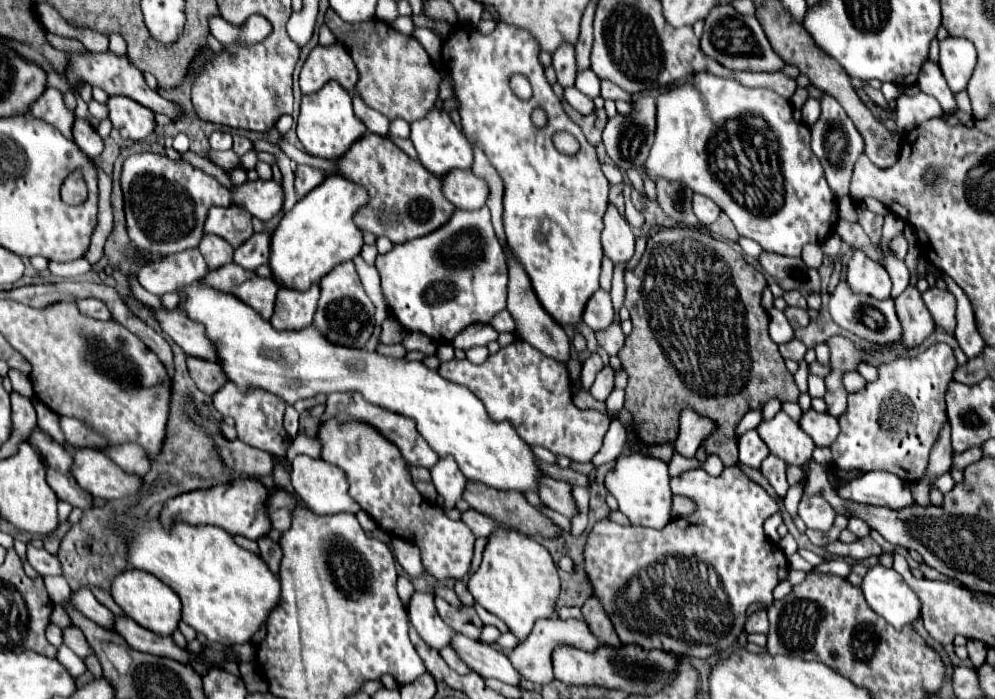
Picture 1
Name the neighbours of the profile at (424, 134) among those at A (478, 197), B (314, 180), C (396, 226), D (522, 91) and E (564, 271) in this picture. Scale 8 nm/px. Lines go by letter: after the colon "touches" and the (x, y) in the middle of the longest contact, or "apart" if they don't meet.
A: touches (455, 168)
B: apart
C: touches (427, 169)
D: apart
E: touches (466, 136)

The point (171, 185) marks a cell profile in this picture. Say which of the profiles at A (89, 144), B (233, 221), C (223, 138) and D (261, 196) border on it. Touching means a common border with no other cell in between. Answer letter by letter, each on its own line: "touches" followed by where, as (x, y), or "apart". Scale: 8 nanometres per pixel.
A: apart
B: touches (208, 212)
C: apart
D: touches (229, 196)

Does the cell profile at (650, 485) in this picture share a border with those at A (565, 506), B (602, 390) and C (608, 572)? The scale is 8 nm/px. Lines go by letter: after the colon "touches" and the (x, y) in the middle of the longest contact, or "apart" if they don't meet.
A: apart
B: apart
C: touches (650, 527)

